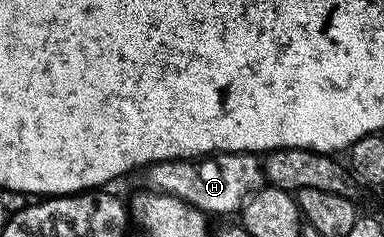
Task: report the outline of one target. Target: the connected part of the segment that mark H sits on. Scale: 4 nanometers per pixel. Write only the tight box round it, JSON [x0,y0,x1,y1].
[142,152,266,218]

